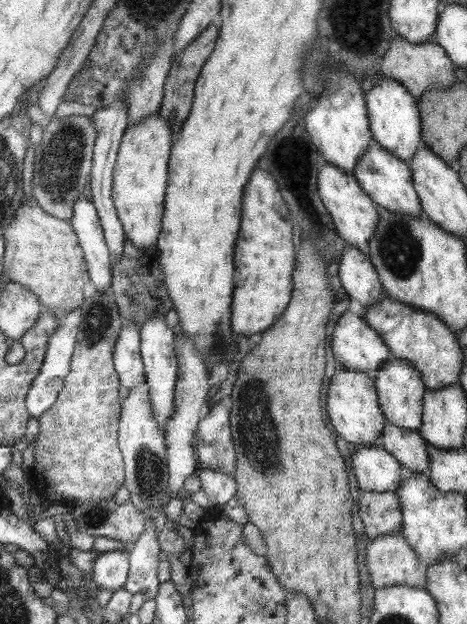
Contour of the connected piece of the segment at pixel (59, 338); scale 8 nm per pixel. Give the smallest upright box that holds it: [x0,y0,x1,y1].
[27,308,82,420]

